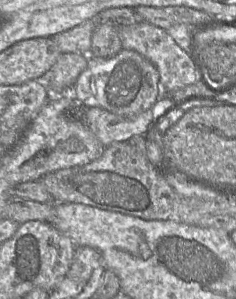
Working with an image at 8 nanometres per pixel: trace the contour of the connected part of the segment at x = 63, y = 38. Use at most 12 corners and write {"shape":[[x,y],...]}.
{"shape":[[98,19],[47,38],[61,54],[89,56]]}

